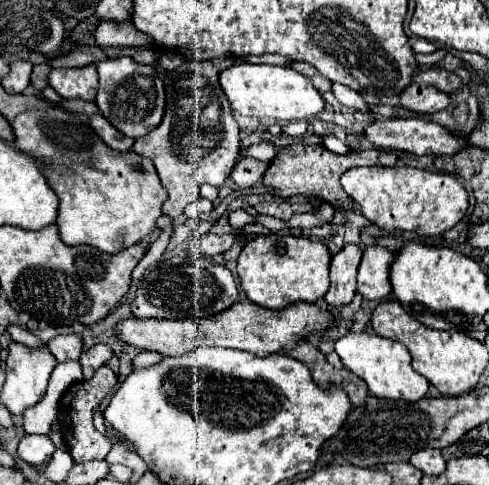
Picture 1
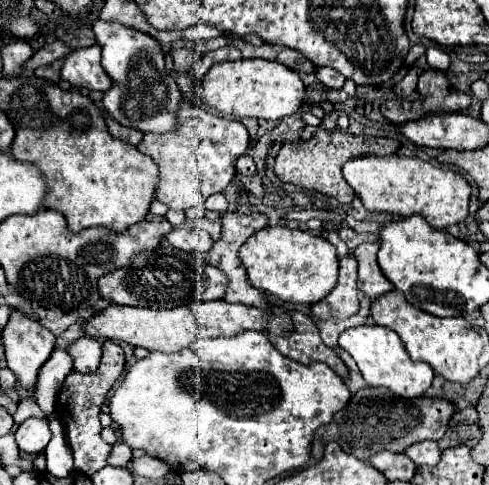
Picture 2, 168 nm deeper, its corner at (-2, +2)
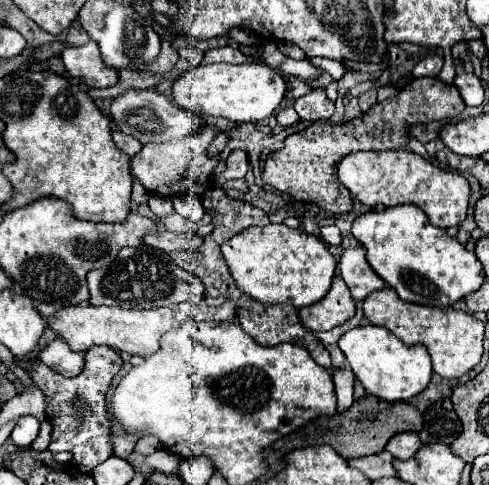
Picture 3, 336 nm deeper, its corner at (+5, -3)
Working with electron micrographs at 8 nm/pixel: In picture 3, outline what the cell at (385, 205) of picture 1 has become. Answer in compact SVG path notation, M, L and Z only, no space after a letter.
M410 150L354 152L338 164L340 182L366 206L388 208L396 204L416 204L426 210L430 222L438 228L458 226L466 220L470 184L458 172L446 172Z

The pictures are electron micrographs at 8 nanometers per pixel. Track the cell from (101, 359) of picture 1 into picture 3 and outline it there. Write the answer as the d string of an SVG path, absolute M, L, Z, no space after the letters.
M60 338L48 342L40 354L38 354L40 362L44 362L48 368L56 370L58 374L66 376L66 378L74 378L80 374L80 370L84 368L84 352L72 352L68 348L66 342L62 342Z

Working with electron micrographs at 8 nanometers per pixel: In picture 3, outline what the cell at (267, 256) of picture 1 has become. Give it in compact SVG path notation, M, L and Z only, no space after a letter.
M284 224L246 228L222 244L222 254L226 258L226 264L230 268L230 274L236 286L246 296L262 304L290 304L294 308L312 306L328 294L332 278L334 278L334 270L336 270L336 258L332 256L332 252L328 250L328 246L322 242L320 236L308 234L304 230L292 230Z

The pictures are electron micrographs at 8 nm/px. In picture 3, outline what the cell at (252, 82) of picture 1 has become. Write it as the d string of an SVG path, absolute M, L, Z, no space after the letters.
M198 64L172 84L172 104L202 116L222 116L230 122L262 122L282 102L286 80L268 64Z

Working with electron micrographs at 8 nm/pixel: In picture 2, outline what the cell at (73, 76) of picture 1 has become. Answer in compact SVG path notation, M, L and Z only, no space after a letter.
M83 47L71 53L61 69L61 79L73 87L81 87L87 91L107 91L111 87L111 79L103 71L101 63L101 47Z

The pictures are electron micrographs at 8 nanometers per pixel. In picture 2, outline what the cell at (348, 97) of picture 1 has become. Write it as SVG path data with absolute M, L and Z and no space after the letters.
M319 67L317 69L317 79L329 89L343 89L343 85L345 85L345 77L331 67Z

